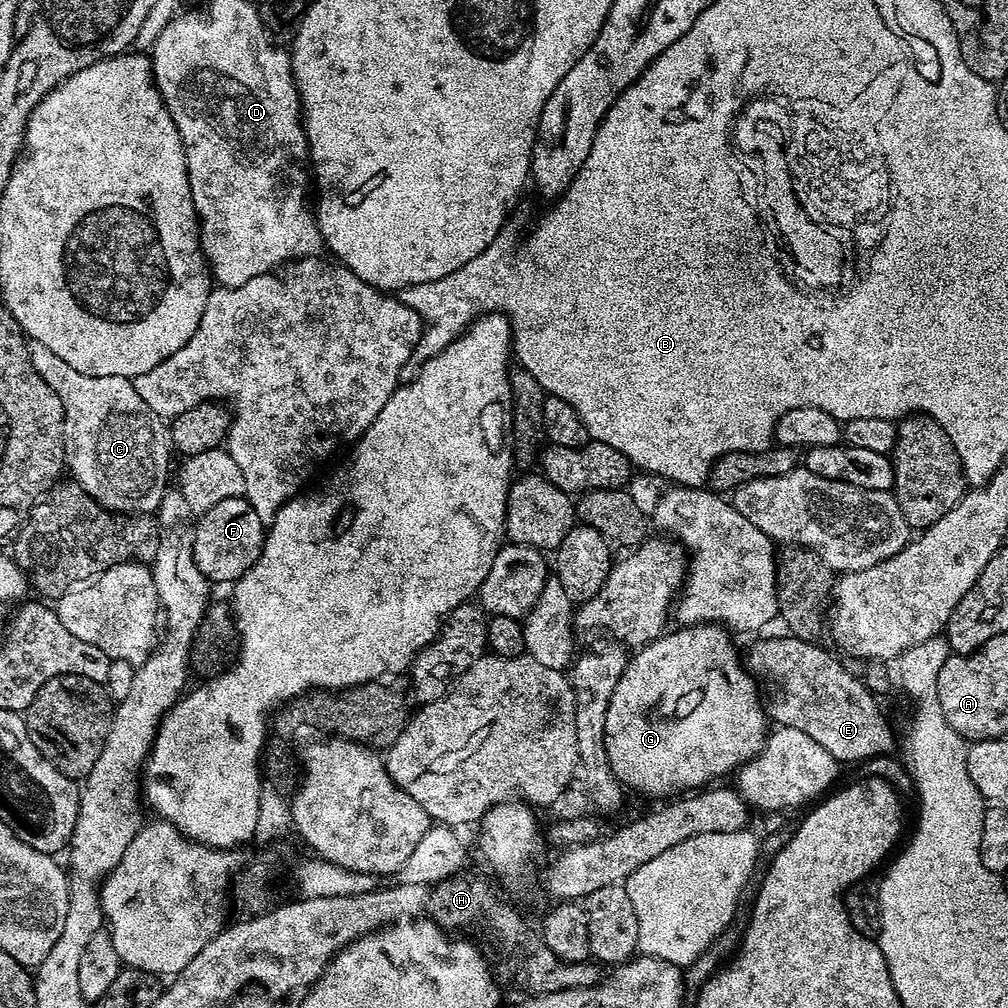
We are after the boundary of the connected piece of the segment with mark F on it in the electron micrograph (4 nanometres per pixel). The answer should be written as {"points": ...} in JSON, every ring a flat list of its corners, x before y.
{"points":[[226,498,226,502,218,502,218,506,195,521,192,534,194,562,198,562,198,570,202,570,202,574,213,585,231,585,244,576,254,562,258,562,265,535,266,525,258,518,258,514,254,514,254,506,250,506,243,498]]}

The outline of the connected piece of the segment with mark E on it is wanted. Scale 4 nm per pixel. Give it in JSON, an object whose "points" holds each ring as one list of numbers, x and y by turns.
{"points":[[785,634,772,636,769,640,760,640,748,652,746,664,753,673,761,672,766,679,772,680,768,684,766,696,766,716,781,728,797,728,802,734,808,734,822,746,822,750,830,750,830,754,837,762,844,760,868,760,871,756,880,756,895,746,892,728,886,717,880,713,876,705,877,697,864,687,864,681,859,675,847,672,830,653,819,648,812,640,802,640,799,636]]}

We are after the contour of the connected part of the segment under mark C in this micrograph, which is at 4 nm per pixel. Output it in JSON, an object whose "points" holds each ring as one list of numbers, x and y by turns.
{"points":[[27,341,28,353,30,354,30,362,34,362,34,370,38,370,38,378,42,378,42,382,46,382,46,386,50,386,50,390,54,390,54,394,58,394,58,398,64,407,64,463,67,471,72,471,71,479,77,484,81,484,86,490,86,494,90,494,97,504,111,510,116,514,152,514,160,507,162,498,166,491,166,483,164,484,164,467,168,464,168,452,170,453,170,441,166,431,166,424,161,417,156,416,150,406,146,406,146,402,142,402,142,397,138,395,138,390,134,390,132,380,126,376,91,376,90,374,82,374,78,370,74,370,74,366,66,366,66,362,62,362,62,358,58,358,58,354,54,354,51,350,46,350,46,346,42,346,42,342]]}

